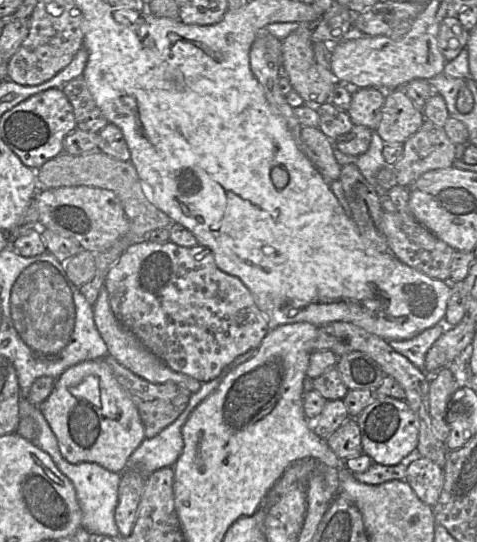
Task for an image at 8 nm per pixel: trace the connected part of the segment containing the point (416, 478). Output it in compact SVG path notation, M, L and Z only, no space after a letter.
M415 456L407 465L405 481L418 498L434 507L444 486L444 470L428 458Z

